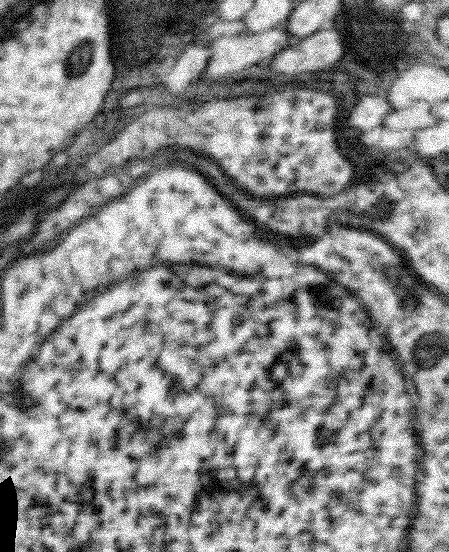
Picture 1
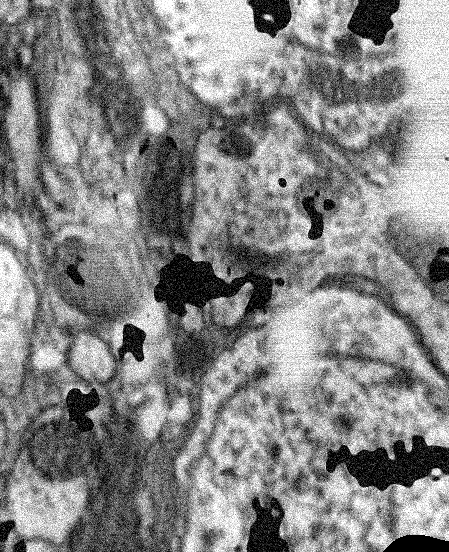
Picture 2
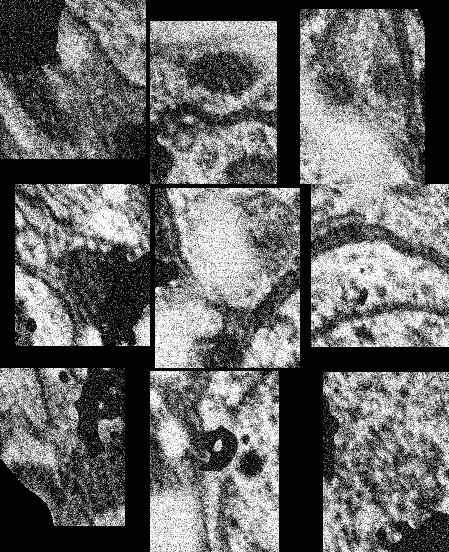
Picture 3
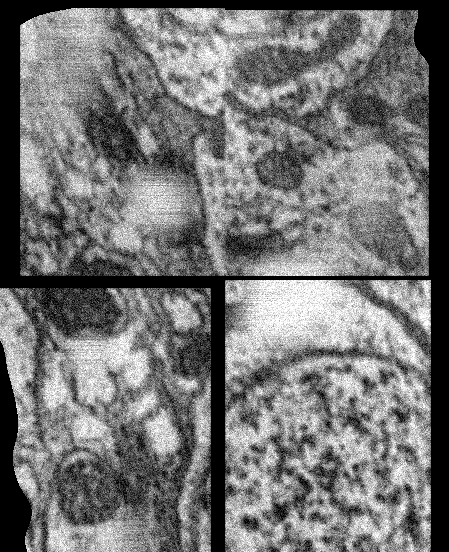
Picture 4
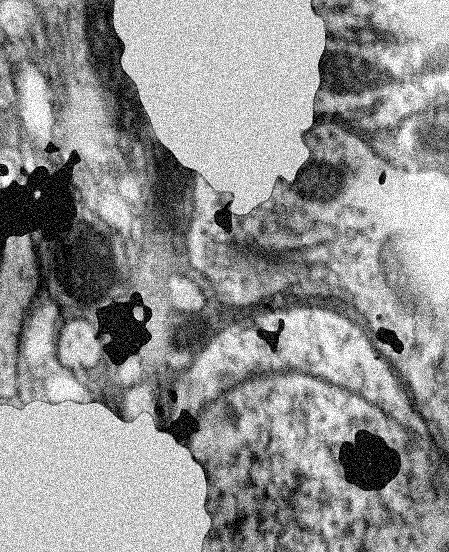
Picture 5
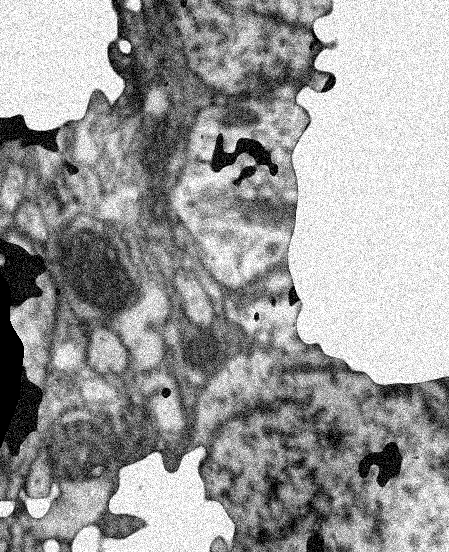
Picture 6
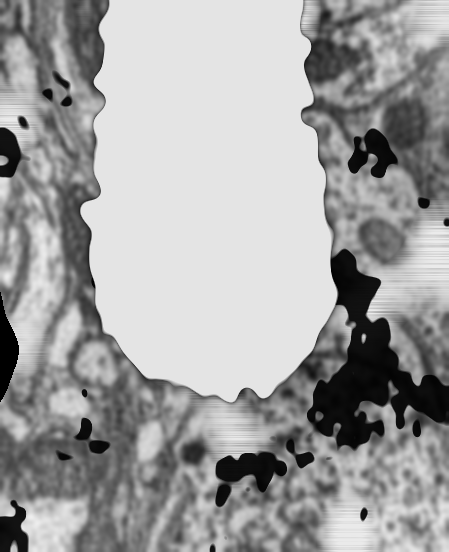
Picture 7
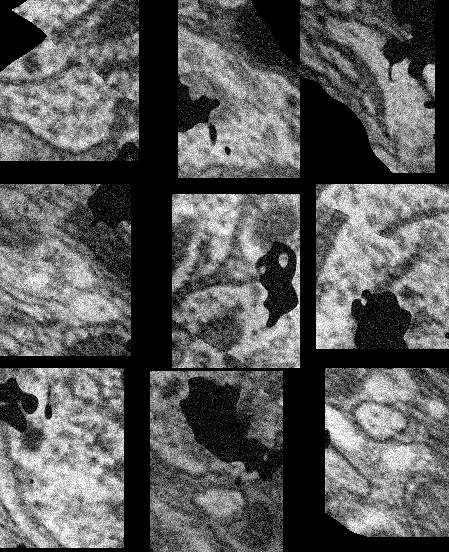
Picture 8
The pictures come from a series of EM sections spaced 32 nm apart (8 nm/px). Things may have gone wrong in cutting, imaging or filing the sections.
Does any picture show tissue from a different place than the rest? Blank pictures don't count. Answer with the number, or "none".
1

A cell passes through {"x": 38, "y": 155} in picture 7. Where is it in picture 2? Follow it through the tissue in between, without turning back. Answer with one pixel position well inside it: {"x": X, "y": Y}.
{"x": 11, "y": 227}

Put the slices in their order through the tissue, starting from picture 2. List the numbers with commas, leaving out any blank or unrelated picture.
2, 6, 4, 5, 8, 3, 7

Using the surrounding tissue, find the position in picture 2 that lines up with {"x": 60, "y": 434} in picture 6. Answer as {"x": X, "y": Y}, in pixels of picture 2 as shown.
{"x": 39, "y": 433}

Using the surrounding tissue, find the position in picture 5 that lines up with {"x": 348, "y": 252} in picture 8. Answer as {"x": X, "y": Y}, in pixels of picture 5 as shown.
{"x": 295, "y": 327}

